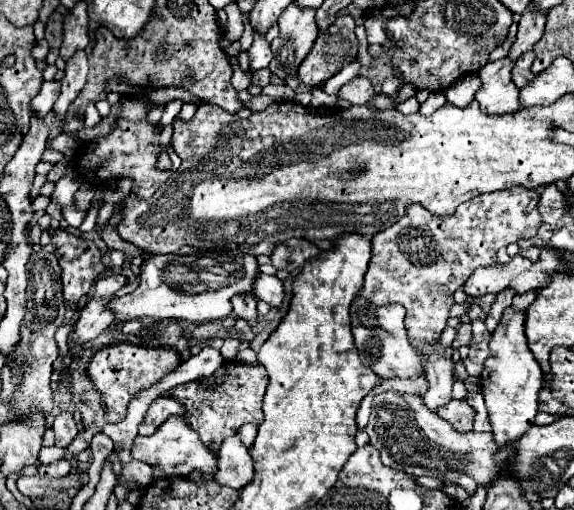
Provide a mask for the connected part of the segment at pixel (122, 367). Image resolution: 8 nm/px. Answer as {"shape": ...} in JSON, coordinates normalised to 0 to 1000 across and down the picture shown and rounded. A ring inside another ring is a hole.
{"shape":[[[195,675],[164,694],[153,718],[153,737],[164,749],[167,765],[178,773],[181,788],[181,824],[185,827],[213,827],[220,820],[220,804],[226,784],[244,769],[282,745],[289,733],[307,725],[314,714],[310,690],[300,682],[247,682],[233,675]]]}

